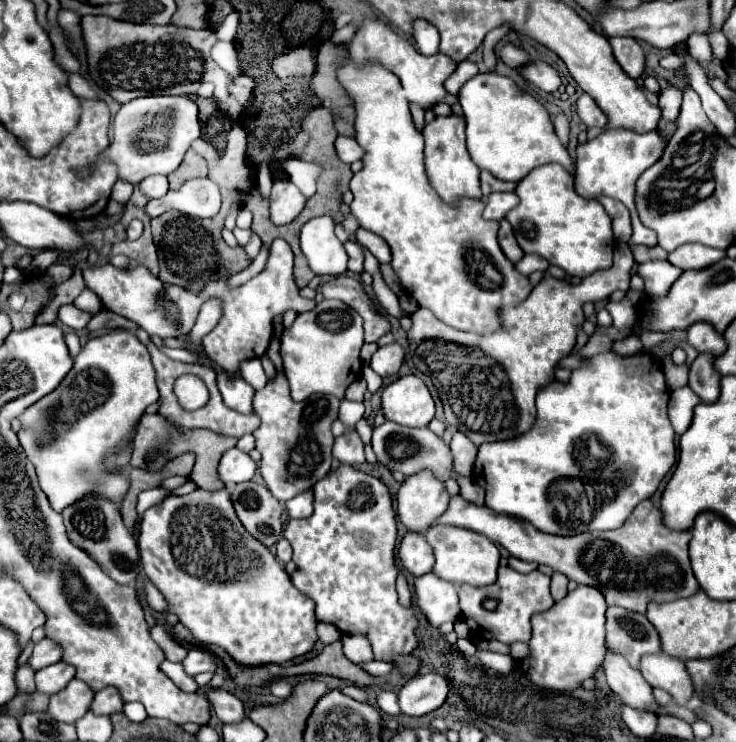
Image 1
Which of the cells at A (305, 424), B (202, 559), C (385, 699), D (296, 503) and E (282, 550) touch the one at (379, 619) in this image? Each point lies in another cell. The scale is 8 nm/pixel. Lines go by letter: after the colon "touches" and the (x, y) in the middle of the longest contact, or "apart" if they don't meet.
A: touches (321, 478)
B: touches (300, 591)
C: apart
D: touches (312, 508)
E: touches (291, 546)

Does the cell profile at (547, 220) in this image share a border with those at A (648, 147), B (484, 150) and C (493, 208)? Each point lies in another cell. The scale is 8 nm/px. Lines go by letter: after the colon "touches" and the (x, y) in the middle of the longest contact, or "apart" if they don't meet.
A: touches (578, 193)
B: touches (548, 163)
C: touches (515, 206)

